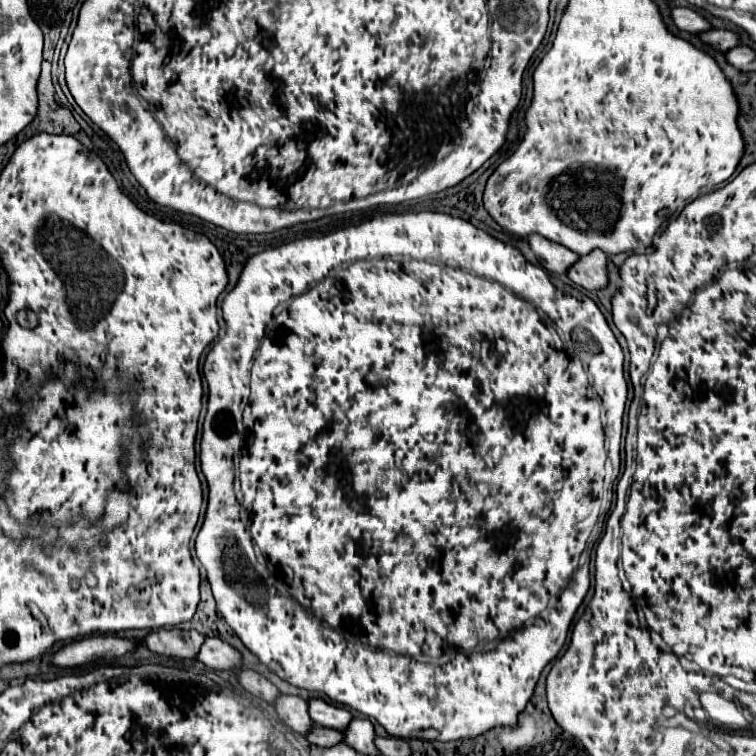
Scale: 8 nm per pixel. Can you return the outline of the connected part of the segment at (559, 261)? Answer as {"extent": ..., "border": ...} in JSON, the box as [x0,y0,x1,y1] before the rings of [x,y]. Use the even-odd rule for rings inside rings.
{"extent":[529,235,579,273],"border":[[[531,235],[529,237],[529,245],[533,249],[533,253],[541,259],[543,267],[551,273],[567,273],[579,259],[577,253],[565,249],[559,243],[553,243],[541,235]]]}

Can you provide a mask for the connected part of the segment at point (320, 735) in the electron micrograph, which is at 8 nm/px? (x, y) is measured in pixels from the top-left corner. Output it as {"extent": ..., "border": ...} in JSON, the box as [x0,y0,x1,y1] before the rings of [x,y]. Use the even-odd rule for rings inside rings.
{"extent":[307,727,345,747],"border":[[[313,727],[311,733],[307,735],[307,741],[319,747],[333,747],[337,743],[341,743],[345,739],[345,735],[337,729],[325,729],[325,727]]]}

